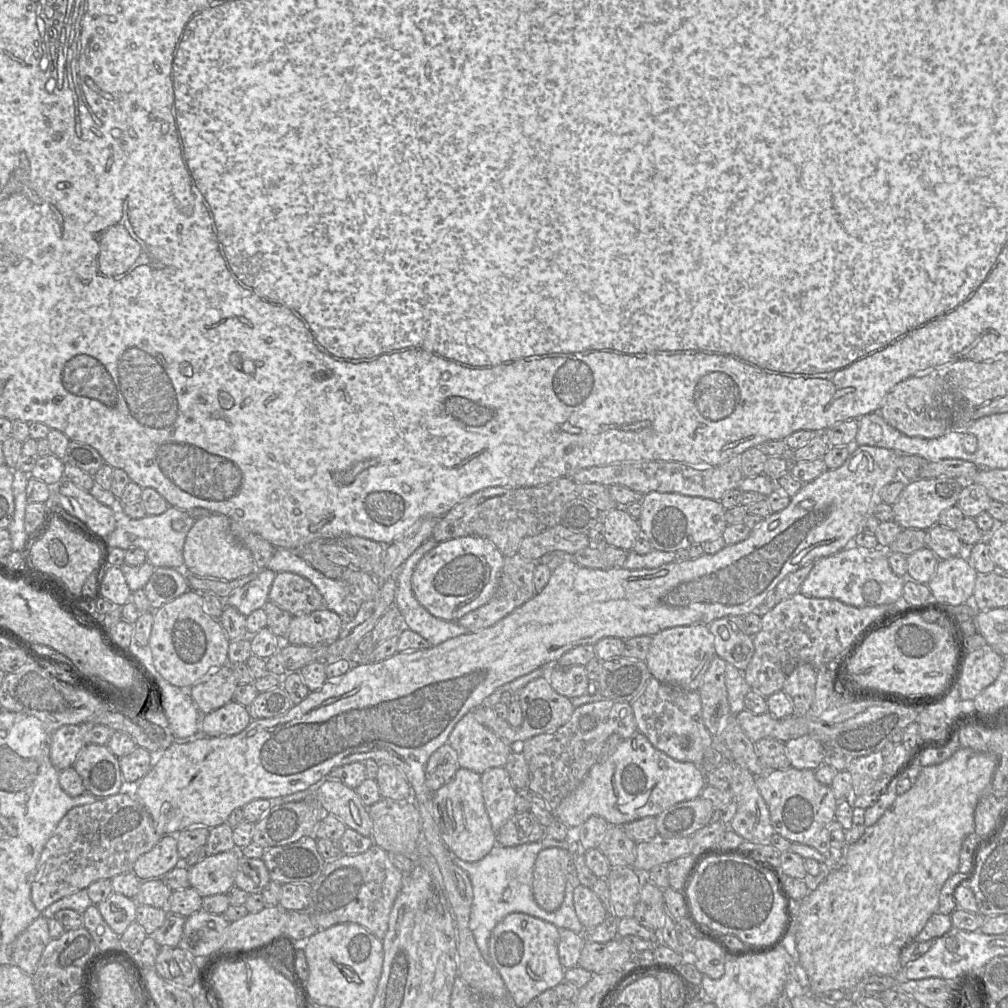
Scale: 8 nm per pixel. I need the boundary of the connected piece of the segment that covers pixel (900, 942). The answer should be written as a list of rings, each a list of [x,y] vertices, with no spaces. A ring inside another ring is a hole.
[[[960,748],[944,762],[922,767],[914,785],[904,794],[898,795],[893,804],[872,826],[866,827],[862,837],[847,847],[845,864],[839,869],[832,869],[828,876],[812,892],[801,900],[799,909],[796,948],[801,966],[806,972],[811,994],[828,994],[830,991],[854,991],[854,988],[865,977],[871,975],[901,975],[900,954],[925,926],[930,916],[938,912],[939,895],[945,881],[958,872],[959,856],[964,839],[975,832],[974,812],[979,799],[990,791],[990,784],[997,767],[995,756],[974,751],[970,748]]]

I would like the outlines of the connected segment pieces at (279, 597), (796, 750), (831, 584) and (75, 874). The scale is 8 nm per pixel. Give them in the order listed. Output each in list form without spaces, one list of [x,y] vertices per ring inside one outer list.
[[[291,572],[276,573],[268,597],[270,602],[292,616],[325,608],[318,589],[308,579]]]
[[[810,735],[785,743],[790,766],[798,770],[816,770],[823,764],[824,746]]]
[[[850,544],[835,554],[817,560],[799,592],[808,597],[835,599],[859,608],[897,605],[902,600],[905,579],[907,577],[900,577],[892,571],[886,549],[868,549]]]
[[[129,788],[91,804],[73,807],[61,819],[40,855],[37,873],[31,885],[32,903],[42,912],[63,897],[87,889],[95,881],[112,879],[119,874],[132,871],[136,860],[151,850],[163,836],[156,831],[149,811]]]

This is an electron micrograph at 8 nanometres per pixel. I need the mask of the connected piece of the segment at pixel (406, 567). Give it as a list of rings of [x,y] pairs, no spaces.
[[[430,538],[400,567],[397,573],[395,598],[395,606],[403,616],[404,627],[419,634],[431,646],[439,645],[448,639],[469,633],[456,621],[446,621],[431,615],[414,596],[411,579],[415,567],[437,544],[435,540]]]

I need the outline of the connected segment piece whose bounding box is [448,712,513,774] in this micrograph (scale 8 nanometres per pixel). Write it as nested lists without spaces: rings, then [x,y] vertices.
[[[474,712],[467,713],[452,730],[448,744],[456,751],[461,768],[483,774],[491,768],[504,767],[513,747],[498,737],[494,732],[479,723]]]

